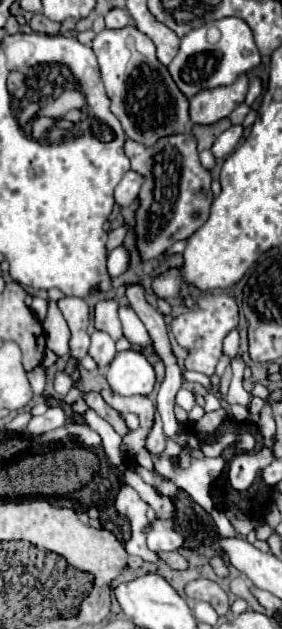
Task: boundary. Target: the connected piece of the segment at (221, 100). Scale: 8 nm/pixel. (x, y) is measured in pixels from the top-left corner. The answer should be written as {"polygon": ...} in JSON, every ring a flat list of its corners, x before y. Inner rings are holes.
{"polygon":[[242,74,230,86,218,86,212,90,202,90,190,98,190,118,194,124,214,124,244,102,248,92,248,78]]}

